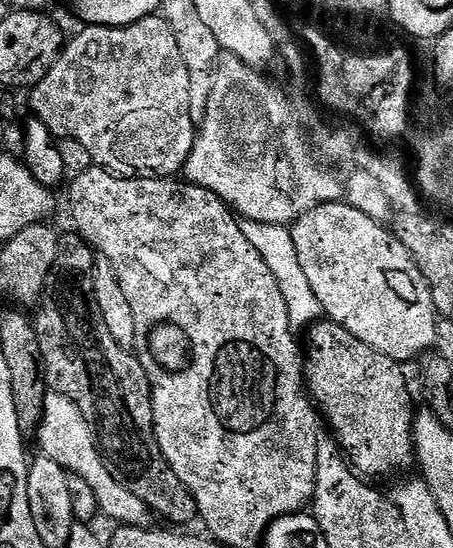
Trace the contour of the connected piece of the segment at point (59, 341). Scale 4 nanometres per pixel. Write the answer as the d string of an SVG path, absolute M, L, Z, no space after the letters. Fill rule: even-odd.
M64 233L60 237L57 260L49 272L43 294L38 300L37 309L34 311L36 314L33 314L48 387L54 393L73 400L73 404L81 408L81 416L85 416L85 420L91 425L91 431L95 433L95 445L99 447L99 455L103 457L113 480L117 480L121 488L133 492L133 496L137 496L137 500L145 503L152 515L159 517L160 514L167 521L164 523L175 528L186 527L183 526L186 522L196 521L199 509L193 496L173 472L173 468L169 468L159 442L155 439L151 385L147 374L143 371L139 359L122 350L117 340L109 336L109 328L105 328L105 320L101 320L93 292L96 251L91 249L91 245L80 234L70 233Z

